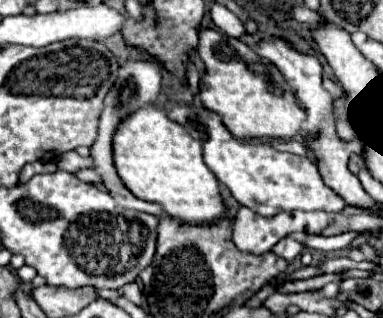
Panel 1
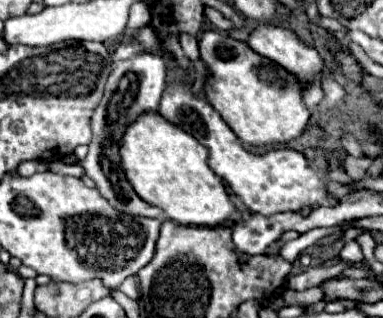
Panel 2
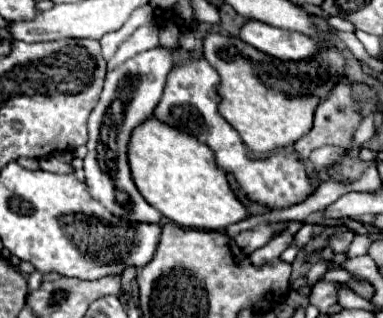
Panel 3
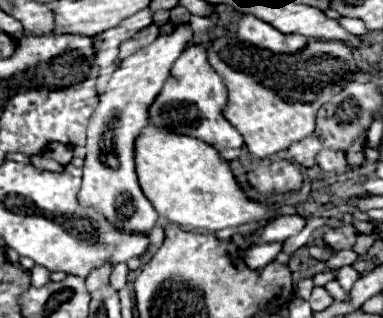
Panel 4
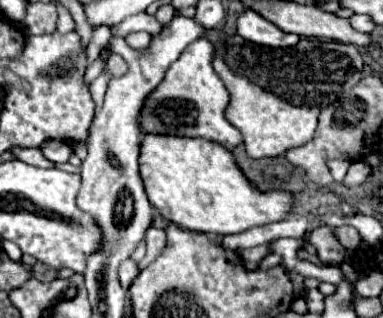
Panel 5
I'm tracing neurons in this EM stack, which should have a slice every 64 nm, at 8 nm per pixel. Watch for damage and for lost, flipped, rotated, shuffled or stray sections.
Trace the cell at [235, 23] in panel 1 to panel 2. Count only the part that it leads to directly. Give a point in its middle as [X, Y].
[214, 16]

